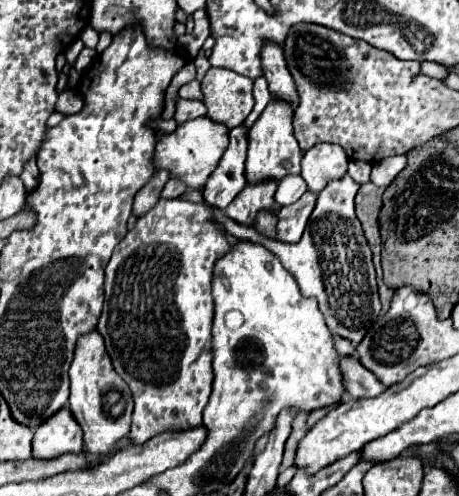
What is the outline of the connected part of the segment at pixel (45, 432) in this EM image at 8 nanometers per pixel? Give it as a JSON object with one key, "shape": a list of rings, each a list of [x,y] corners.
{"shape":[[[69,408],[51,414],[33,436],[33,458],[57,458],[65,452],[81,452],[83,430]]]}

